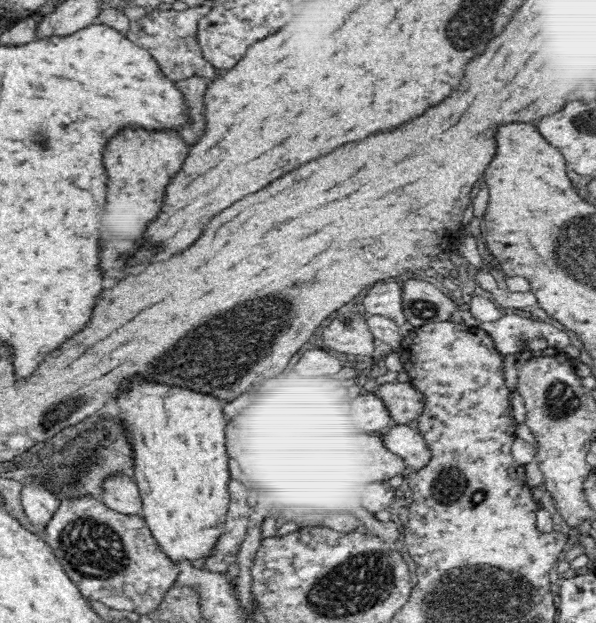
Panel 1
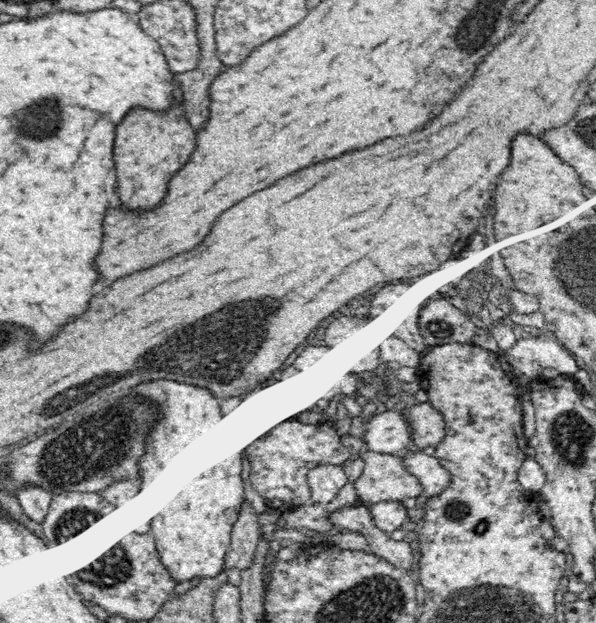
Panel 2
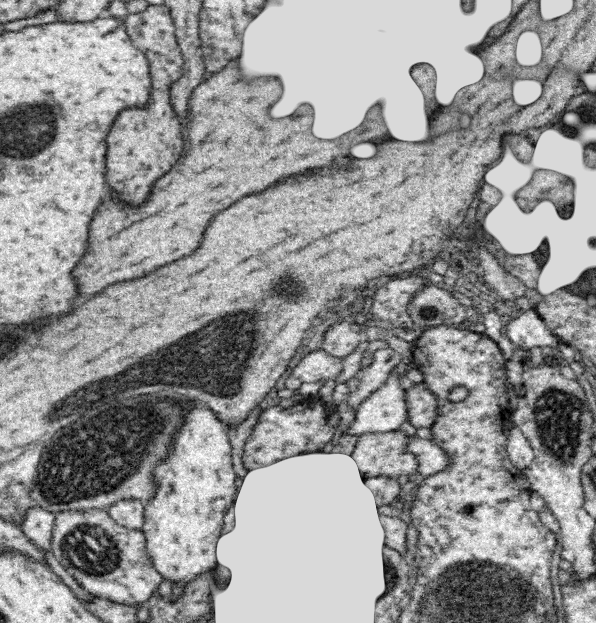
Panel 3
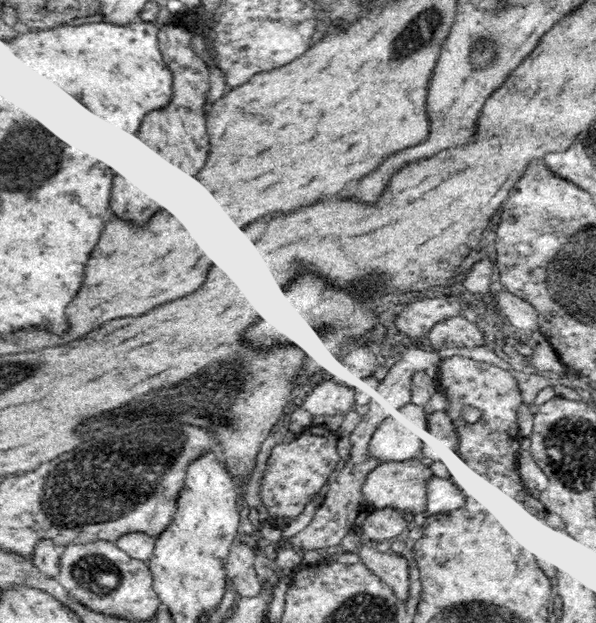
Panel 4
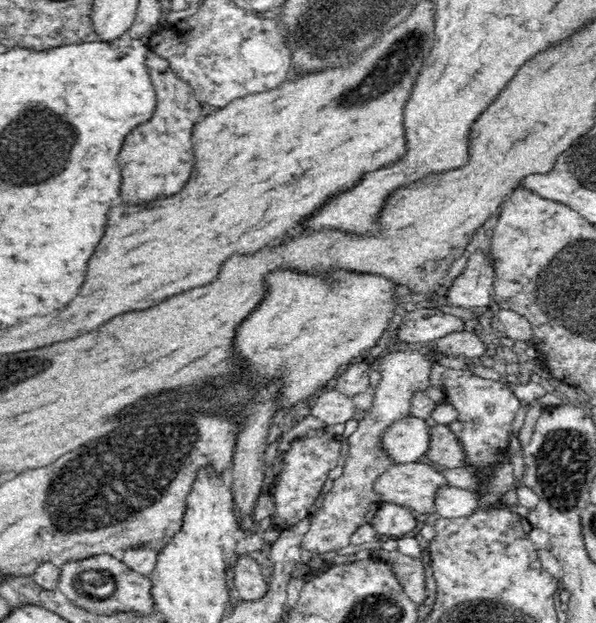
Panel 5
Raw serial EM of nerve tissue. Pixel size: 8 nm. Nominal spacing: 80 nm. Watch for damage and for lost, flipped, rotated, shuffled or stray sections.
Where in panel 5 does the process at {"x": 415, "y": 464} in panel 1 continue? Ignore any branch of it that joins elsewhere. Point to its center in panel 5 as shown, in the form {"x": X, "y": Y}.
{"x": 450, "y": 502}

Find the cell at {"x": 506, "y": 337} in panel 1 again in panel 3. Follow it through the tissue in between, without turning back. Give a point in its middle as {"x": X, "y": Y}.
{"x": 528, "y": 329}

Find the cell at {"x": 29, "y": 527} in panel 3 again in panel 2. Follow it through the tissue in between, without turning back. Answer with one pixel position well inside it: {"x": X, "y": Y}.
{"x": 35, "y": 500}

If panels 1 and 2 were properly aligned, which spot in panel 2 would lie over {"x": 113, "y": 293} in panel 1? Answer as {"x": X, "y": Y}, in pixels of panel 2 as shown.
{"x": 119, "y": 286}

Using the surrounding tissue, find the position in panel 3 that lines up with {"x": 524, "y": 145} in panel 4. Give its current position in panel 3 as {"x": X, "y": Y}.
{"x": 498, "y": 126}

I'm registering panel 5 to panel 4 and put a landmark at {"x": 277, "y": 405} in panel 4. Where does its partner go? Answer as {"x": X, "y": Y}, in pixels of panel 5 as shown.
{"x": 281, "y": 407}

